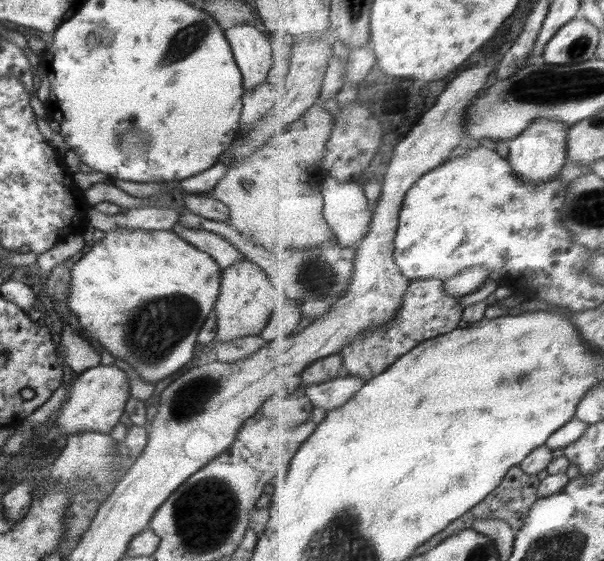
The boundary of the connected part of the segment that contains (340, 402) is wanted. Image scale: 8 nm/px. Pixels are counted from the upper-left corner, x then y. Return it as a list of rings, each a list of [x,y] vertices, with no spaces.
[[[344,373],[337,379],[306,387],[307,396],[312,399],[319,413],[323,414],[348,404],[366,384],[366,379]]]

